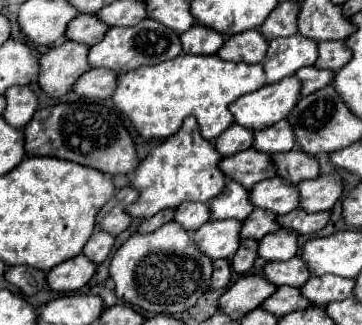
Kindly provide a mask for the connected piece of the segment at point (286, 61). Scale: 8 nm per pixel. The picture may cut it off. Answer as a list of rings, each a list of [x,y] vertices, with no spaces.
[[[299,34],[289,38],[275,38],[269,44],[273,46],[273,54],[263,58],[265,84],[293,76],[299,68],[311,66],[317,58],[317,42]]]

